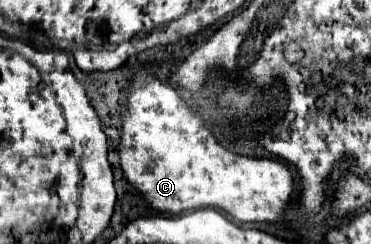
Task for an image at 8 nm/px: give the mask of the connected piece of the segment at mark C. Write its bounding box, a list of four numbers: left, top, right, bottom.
[118,70,292,222]

